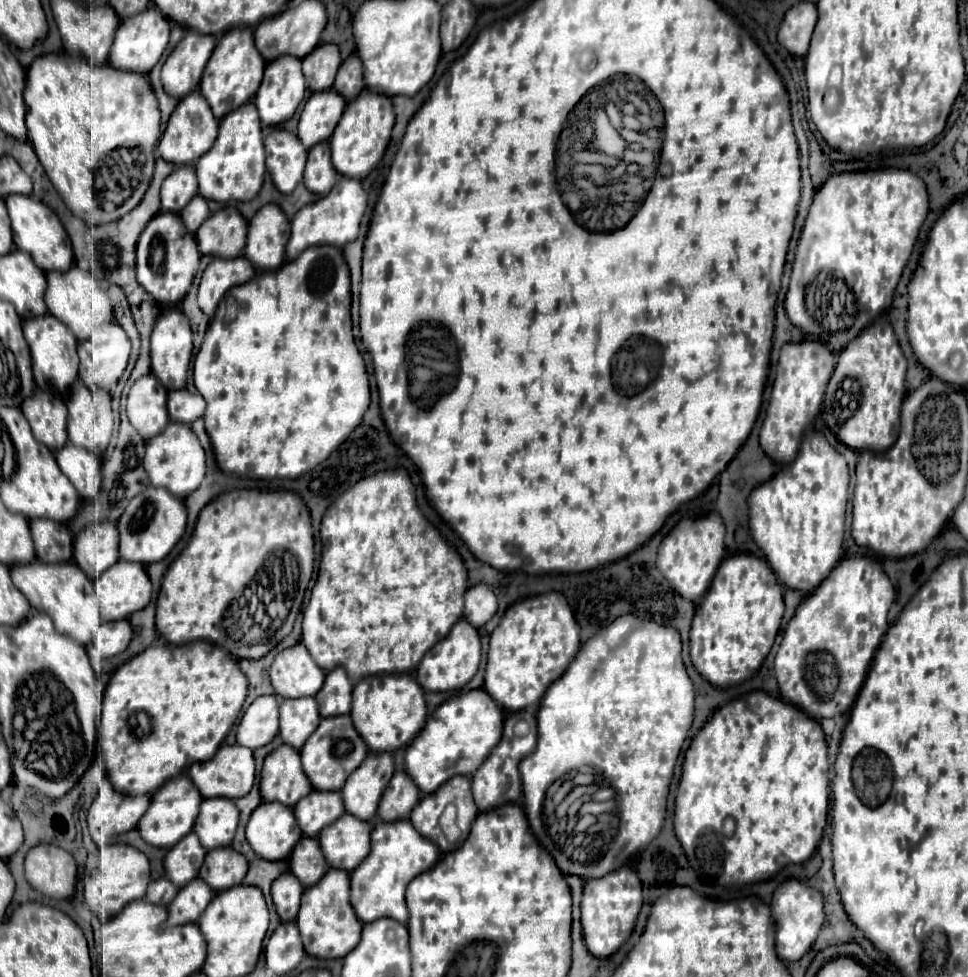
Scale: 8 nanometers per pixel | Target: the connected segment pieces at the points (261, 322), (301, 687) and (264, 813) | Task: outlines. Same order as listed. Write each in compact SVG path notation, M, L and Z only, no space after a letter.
M309 247L307 251L303 251L303 255L299 255L299 259L287 261L277 271L265 271L265 273L255 275L247 285L233 287L229 291L229 295L235 299L237 315L233 319L227 319L225 317L227 305L219 307L219 313L211 321L211 325L205 333L203 345L201 345L199 353L195 355L195 363L193 363L195 387L207 403L203 421L205 421L207 435L213 443L215 455L217 455L215 461L217 461L217 465L223 473L233 473L233 475L241 475L241 477L251 477L251 479L289 477L289 479L297 479L303 473L317 467L319 463L323 463L323 459L327 459L327 455L331 455L339 447L339 443L343 443L343 439L347 439L347 435L351 435L351 431L361 423L361 417L367 411L369 401L371 401L365 363L363 363L363 357L359 355L359 349L357 349L355 339L353 339L353 329L351 329L351 311L349 311L351 309L351 277L349 277L349 267L347 267L339 247Z
M297 643L281 651L269 669L271 685L283 699L315 697L325 681L325 671L311 659L309 651Z
M261 803L247 823L247 841L261 859L287 859L301 837L293 811L281 803Z

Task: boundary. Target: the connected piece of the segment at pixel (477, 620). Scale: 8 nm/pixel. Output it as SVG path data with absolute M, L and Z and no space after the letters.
M479 583L465 593L465 619L477 629L497 613L497 607L497 597L485 583Z

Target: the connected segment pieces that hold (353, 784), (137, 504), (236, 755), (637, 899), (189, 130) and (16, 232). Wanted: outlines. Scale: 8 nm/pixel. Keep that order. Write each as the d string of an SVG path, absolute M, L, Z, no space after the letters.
M369 753L359 771L351 773L351 779L341 789L347 813L357 819L371 821L375 817L379 799L393 775L393 757L389 753Z
M147 487L143 493L131 499L117 527L121 535L121 559L149 565L155 561L163 561L169 555L169 551L177 545L177 541L183 537L187 529L187 509L183 501L171 495L167 489Z
M223 745L213 759L191 765L187 773L205 799L215 799L215 795L223 795L227 799L239 799L251 791L255 781L253 751L241 745Z
M621 867L601 879L589 879L581 897L581 925L585 947L593 957L609 957L621 949L635 929L641 911L641 881L631 867Z
M193 91L191 95L187 95L187 99L179 101L179 105L173 111L173 115L167 123L167 129L157 145L157 151L167 163L195 165L197 159L213 147L213 141L217 139L217 127L219 127L219 123L211 115L211 107L207 107L207 101L203 99L203 95L199 95L199 91Z
M9 195L5 197L5 205L11 219L13 229L13 243L19 251L31 255L33 263L41 271L67 271L73 265L73 249L69 237L59 221L59 217L41 201L31 199L29 195Z

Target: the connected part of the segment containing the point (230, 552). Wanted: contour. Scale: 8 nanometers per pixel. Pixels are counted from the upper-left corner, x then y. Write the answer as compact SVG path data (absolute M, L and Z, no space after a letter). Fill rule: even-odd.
M235 489L219 495L199 513L195 531L187 547L171 563L163 577L159 593L161 597L157 597L157 631L173 645L209 639L219 647L231 647L235 655L239 651L255 651L255 647L235 647L235 643L231 643L227 635L223 635L223 613L233 599L243 595L243 589L253 581L267 555L283 551L283 575L279 575L281 579L273 579L275 597L269 605L269 613L265 611L265 615L271 617L267 633L263 641L255 643L265 645L265 641L271 639L271 645L275 647L291 631L291 625L301 611L301 605L283 605L283 595L291 595L291 583L299 579L299 599L303 599L307 581L313 573L313 545L315 539L311 515L299 495L281 491L279 495L267 495L247 489ZM283 581L287 583L287 587L281 591L279 583ZM283 607L285 613L279 613L283 611ZM277 619L283 621L279 623Z

